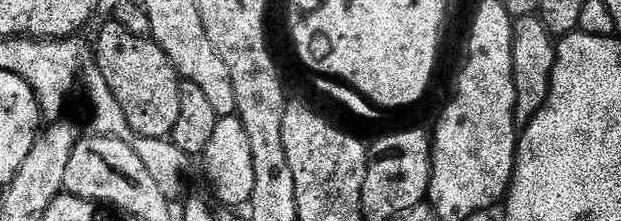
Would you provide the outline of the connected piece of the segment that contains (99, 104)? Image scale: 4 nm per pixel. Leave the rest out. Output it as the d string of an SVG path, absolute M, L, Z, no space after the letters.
M89 67L85 73L85 81L89 84L89 101L93 104L91 109L91 123L88 129L94 136L119 139L119 143L127 143L142 160L143 165L155 180L159 191L170 201L175 201L183 191L183 169L187 155L174 147L170 140L158 137L138 137L137 132L127 123L127 115L111 95L111 89L103 79L103 75L95 67Z

